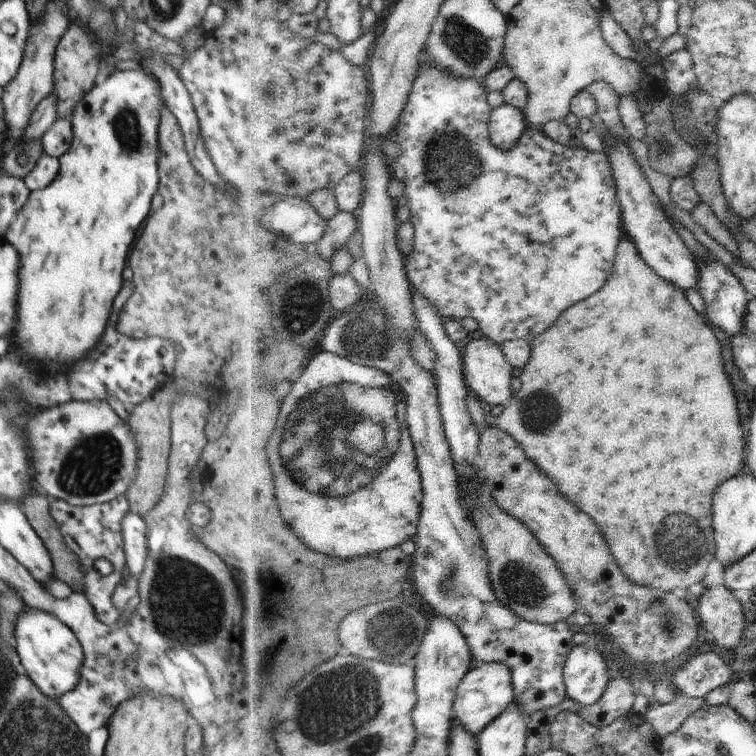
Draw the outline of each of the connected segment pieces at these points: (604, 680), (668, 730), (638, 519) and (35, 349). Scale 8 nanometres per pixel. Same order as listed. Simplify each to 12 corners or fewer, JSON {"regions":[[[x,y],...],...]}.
{"regions":[[[593,643],[569,656],[569,697],[592,706],[612,682],[606,658]],[[679,697],[647,712],[662,739],[680,730],[705,697]],[[618,247],[502,418],[669,593],[744,432],[722,344]],[[159,82],[75,106],[56,180],[4,241],[14,342],[94,350],[158,190]]]}

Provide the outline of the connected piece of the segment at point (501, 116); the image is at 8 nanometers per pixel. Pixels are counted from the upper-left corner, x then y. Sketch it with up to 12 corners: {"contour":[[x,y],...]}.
{"contour":[[510,103],[490,121],[494,146],[513,151],[530,122]]}

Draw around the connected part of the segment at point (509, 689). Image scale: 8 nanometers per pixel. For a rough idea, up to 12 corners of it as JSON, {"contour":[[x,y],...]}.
{"contour":[[476,664],[456,723],[479,737],[516,700],[511,666]]}

